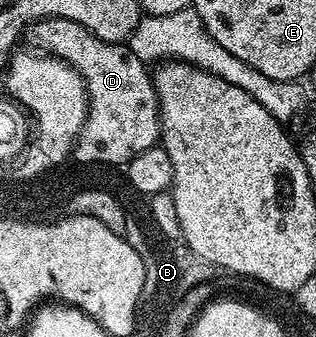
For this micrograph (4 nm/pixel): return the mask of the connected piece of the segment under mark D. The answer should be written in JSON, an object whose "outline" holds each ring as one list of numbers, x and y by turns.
{"outline":[[65,19,37,20,29,27,32,48,57,59,63,59,76,71,87,87,87,119,83,128,79,130,79,137,75,140,73,159,87,165,125,165,137,153,145,153,145,149,156,146,160,142,159,134,159,102,155,92,155,81,148,64,143,63,126,46,110,43,95,36,87,28,83,28,77,21]]}

